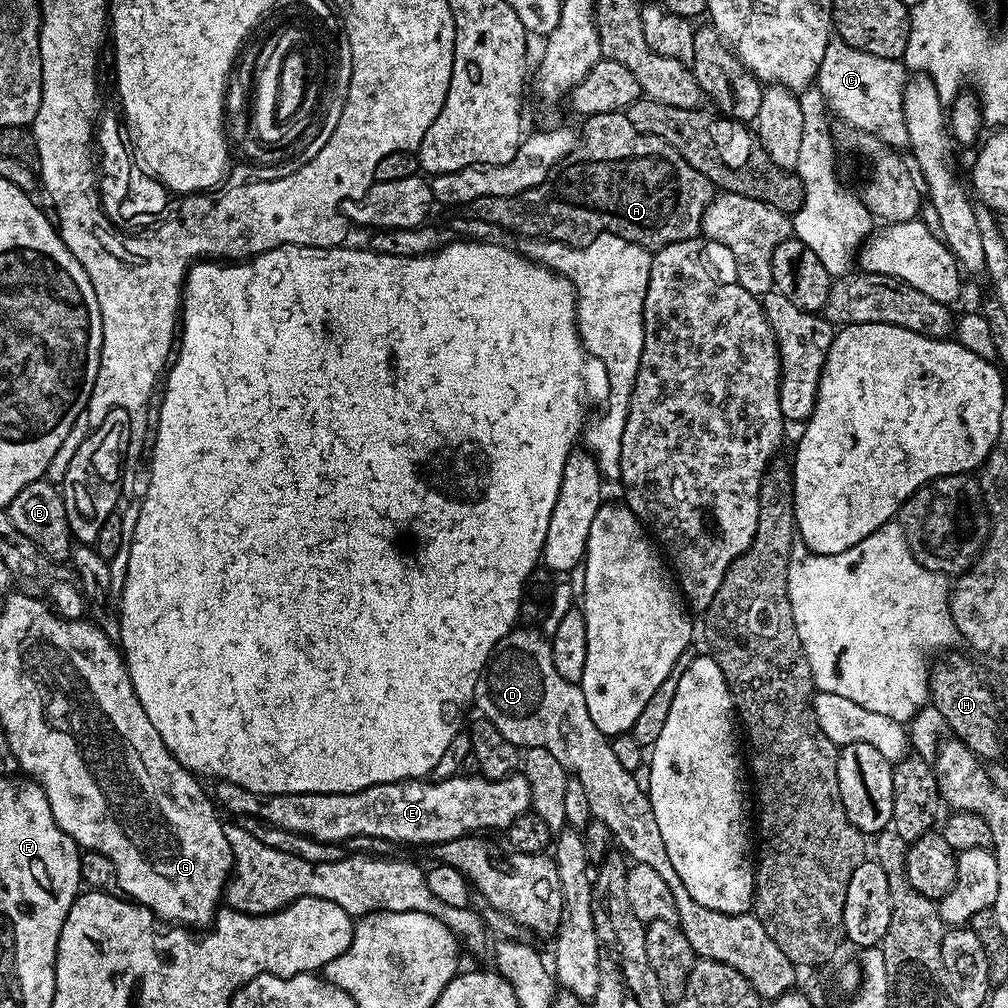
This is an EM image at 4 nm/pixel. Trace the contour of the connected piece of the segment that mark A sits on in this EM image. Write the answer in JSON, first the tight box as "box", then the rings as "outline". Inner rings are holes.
{"box":[455,111,714,250],"outline":[[[625,111],[607,112],[587,117],[583,130],[579,131],[575,150],[567,160],[560,160],[552,171],[538,186],[522,190],[513,196],[487,196],[474,198],[466,207],[455,209],[456,216],[464,220],[468,212],[484,224],[493,224],[496,228],[505,228],[508,232],[517,232],[520,238],[533,240],[553,240],[569,244],[572,248],[584,248],[594,238],[609,232],[626,238],[630,242],[642,245],[643,248],[655,250],[665,248],[667,244],[694,240],[701,235],[700,223],[706,206],[710,206],[714,195],[714,185],[670,142],[657,135],[650,135],[634,126],[631,115]]]}

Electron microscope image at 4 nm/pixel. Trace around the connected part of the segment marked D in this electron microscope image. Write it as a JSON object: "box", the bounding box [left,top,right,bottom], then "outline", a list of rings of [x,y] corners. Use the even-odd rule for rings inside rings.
{"box":[474,626,797,1002],"outline":[[[517,626],[504,635],[502,642],[498,642],[498,646],[492,651],[491,658],[486,662],[486,666],[478,678],[474,708],[480,711],[477,713],[483,719],[494,722],[494,726],[498,726],[502,738],[510,738],[510,742],[514,742],[516,748],[550,750],[550,754],[554,754],[554,758],[558,758],[558,762],[562,762],[564,769],[576,776],[578,782],[582,782],[582,787],[586,789],[586,798],[590,798],[590,810],[593,817],[606,822],[615,843],[621,844],[619,847],[629,857],[632,855],[631,859],[635,863],[645,864],[651,866],[653,870],[658,870],[658,874],[662,874],[663,880],[666,881],[666,886],[670,886],[676,899],[679,927],[686,934],[697,957],[722,962],[726,966],[734,966],[734,970],[738,970],[738,974],[742,974],[746,978],[746,982],[750,982],[750,986],[754,986],[756,993],[768,1002],[777,1000],[785,992],[791,992],[797,987],[797,965],[792,964],[790,958],[786,958],[786,954],[782,954],[782,950],[778,950],[778,942],[774,942],[774,938],[770,938],[770,934],[766,934],[766,926],[762,926],[762,922],[756,915],[731,916],[722,914],[718,910],[706,910],[706,906],[701,906],[699,902],[694,902],[694,898],[690,898],[690,890],[681,886],[674,866],[670,866],[666,846],[662,846],[662,834],[658,831],[658,822],[654,818],[654,810],[648,801],[647,791],[642,787],[641,781],[640,784],[636,781],[637,777],[633,773],[627,772],[619,764],[612,749],[611,739],[604,736],[602,730],[598,730],[598,726],[594,726],[594,721],[590,719],[590,710],[586,710],[586,698],[582,694],[580,685],[572,684],[566,678],[562,678],[562,674],[558,674],[558,670],[554,666],[552,645],[549,637],[543,631],[535,632],[532,628]]]}

